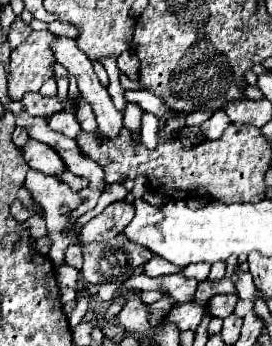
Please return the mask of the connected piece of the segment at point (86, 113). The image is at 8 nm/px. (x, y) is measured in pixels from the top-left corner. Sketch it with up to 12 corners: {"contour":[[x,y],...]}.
{"contour":[[86,101],[78,103],[78,121],[84,133],[98,135],[92,107]]}

